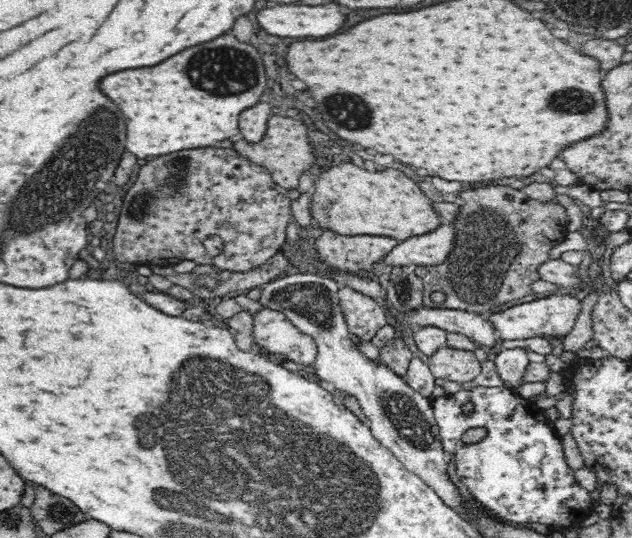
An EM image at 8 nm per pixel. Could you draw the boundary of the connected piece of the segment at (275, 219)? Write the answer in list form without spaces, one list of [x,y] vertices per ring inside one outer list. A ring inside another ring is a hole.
[[[204,147],[204,149],[188,149],[188,151],[176,151],[176,153],[170,153],[170,155],[162,155],[162,157],[156,157],[154,161],[146,163],[142,166],[142,169],[138,171],[138,179],[136,179],[134,185],[128,189],[128,193],[124,196],[119,220],[117,223],[116,232],[113,238],[113,256],[118,261],[131,264],[147,264],[147,265],[166,265],[167,259],[170,257],[178,257],[178,259],[172,259],[170,263],[178,263],[178,261],[184,261],[184,258],[194,261],[197,265],[216,266],[220,269],[225,269],[233,272],[245,272],[266,263],[270,257],[277,254],[284,241],[286,239],[286,227],[290,223],[291,218],[291,200],[288,196],[288,190],[280,187],[271,176],[271,173],[261,165],[251,162],[247,157],[240,155],[235,149],[220,149],[220,147]],[[210,235],[218,235],[225,244],[223,251],[217,257],[210,257],[206,253],[202,242]]]

